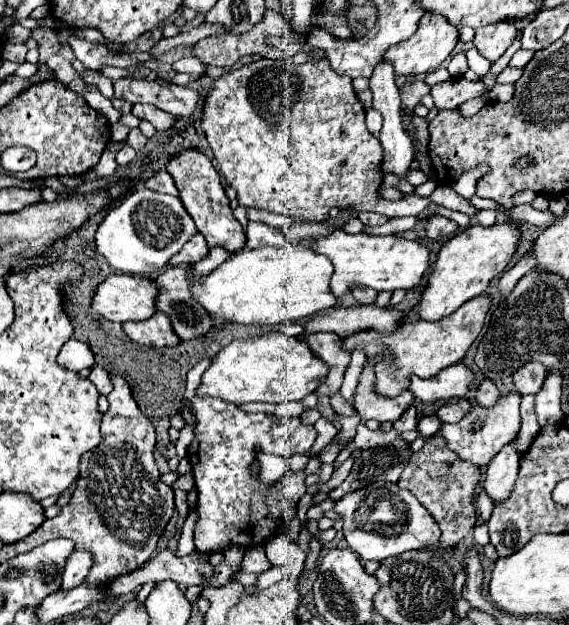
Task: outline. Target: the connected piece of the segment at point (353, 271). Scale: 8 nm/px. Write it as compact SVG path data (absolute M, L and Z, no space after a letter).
M335 231L329 237L317 239L313 249L321 255L327 255L335 267L331 277L333 295L343 297L349 293L351 283L367 285L375 291L395 291L395 289L415 289L421 285L425 271L429 269L429 247L405 239L403 235L389 235L389 237L371 237L367 233L349 235L345 231Z

